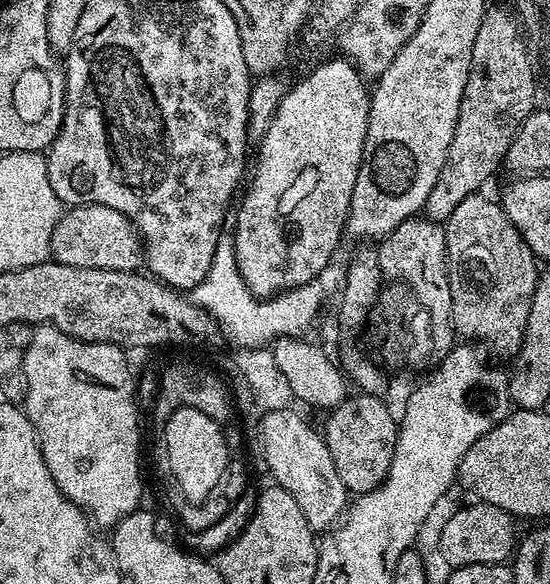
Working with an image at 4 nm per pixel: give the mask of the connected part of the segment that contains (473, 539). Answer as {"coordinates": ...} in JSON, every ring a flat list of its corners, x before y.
{"coordinates":[[478,500,472,501,472,506,463,506,460,508,456,514,451,514,447,518,447,523,444,524,443,527,439,530,439,554,444,558,445,561,448,562,448,567,454,568,457,566,468,566,469,564,503,564,508,561,514,555,517,549,517,534,515,538,515,525,517,525,516,519,505,513,501,508,497,508,493,504,489,504,488,502,481,502]]}

